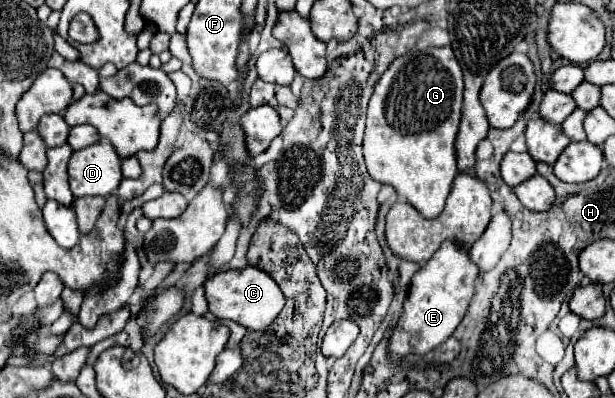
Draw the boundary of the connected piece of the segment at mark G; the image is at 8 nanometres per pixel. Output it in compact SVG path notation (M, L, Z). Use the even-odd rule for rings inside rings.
M450 45L428 47L424 51L410 51L398 57L376 83L370 97L366 133L364 133L364 159L372 179L392 185L398 195L406 197L426 219L434 219L442 213L446 197L452 189L452 181L458 175L456 167L456 133L462 107L462 69L454 57Z

